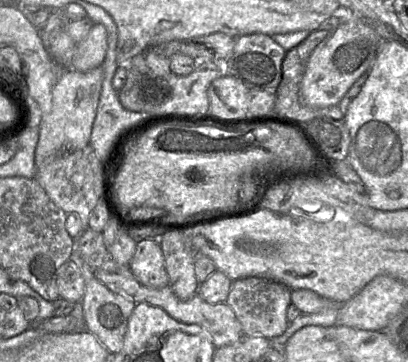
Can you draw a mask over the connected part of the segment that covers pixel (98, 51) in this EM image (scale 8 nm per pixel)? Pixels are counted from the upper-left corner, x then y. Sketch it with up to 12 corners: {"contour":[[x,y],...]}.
{"contour":[[94,24],[77,43],[71,68],[87,72],[102,66],[107,30]]}

